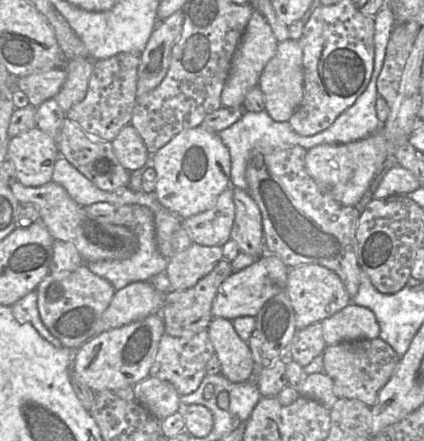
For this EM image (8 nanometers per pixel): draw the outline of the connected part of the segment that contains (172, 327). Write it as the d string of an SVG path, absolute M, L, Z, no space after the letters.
M222 259L193 287L182 291L168 291L160 313L163 318L165 333L173 337L189 338L207 330L213 319L211 313L212 302L220 285L231 273L231 264Z

